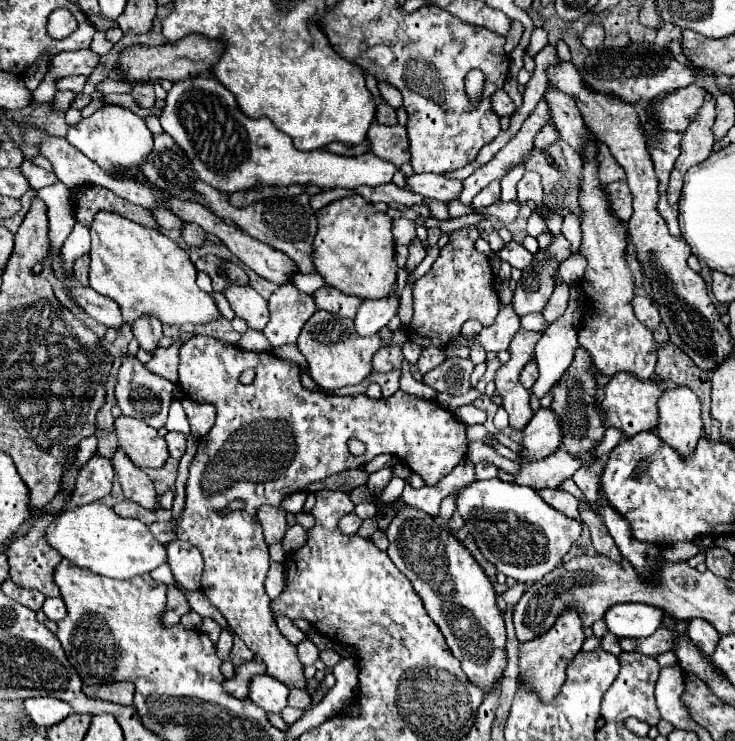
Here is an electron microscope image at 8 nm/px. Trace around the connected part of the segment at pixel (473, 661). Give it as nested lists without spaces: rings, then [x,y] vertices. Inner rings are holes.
[[[401,500],[393,506],[399,508],[399,514],[387,528],[387,538],[391,542],[387,550],[389,558],[411,580],[427,614],[445,636],[449,650],[461,660],[465,676],[485,694],[491,692],[507,668],[507,638],[503,616],[497,608],[495,590],[489,578],[469,550],[447,530],[435,524],[435,518],[401,504]]]

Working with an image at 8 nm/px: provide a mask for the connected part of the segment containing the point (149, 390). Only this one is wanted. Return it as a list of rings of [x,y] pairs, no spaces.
[[[129,354],[125,356],[123,366],[119,370],[119,376],[117,376],[117,386],[115,386],[117,404],[125,416],[133,416],[137,420],[143,420],[149,426],[159,430],[167,422],[167,412],[169,412],[169,404],[173,400],[173,390],[175,390],[173,382],[165,380],[159,374],[149,372],[137,358],[133,358]]]

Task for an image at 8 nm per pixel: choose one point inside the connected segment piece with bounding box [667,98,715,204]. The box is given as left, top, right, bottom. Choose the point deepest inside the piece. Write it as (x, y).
(697, 142)

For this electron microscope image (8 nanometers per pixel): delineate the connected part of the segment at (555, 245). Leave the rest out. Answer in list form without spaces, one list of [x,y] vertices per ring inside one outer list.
[[[563,234],[553,236],[549,248],[539,248],[537,252],[539,258],[523,270],[515,296],[513,296],[513,306],[519,316],[531,314],[531,312],[541,312],[553,294],[553,288],[557,284],[557,270],[559,270],[559,252],[567,252],[567,258],[573,256],[571,244]]]

